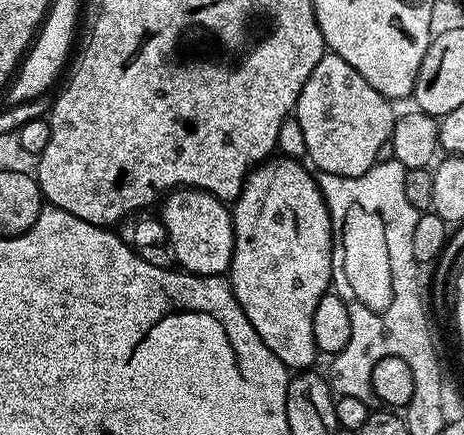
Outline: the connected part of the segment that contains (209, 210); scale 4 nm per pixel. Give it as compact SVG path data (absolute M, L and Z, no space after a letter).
M181 187L161 201L161 208L160 219L179 269L193 272L195 276L220 276L229 269L234 253L234 222L231 209L223 201L201 188Z

